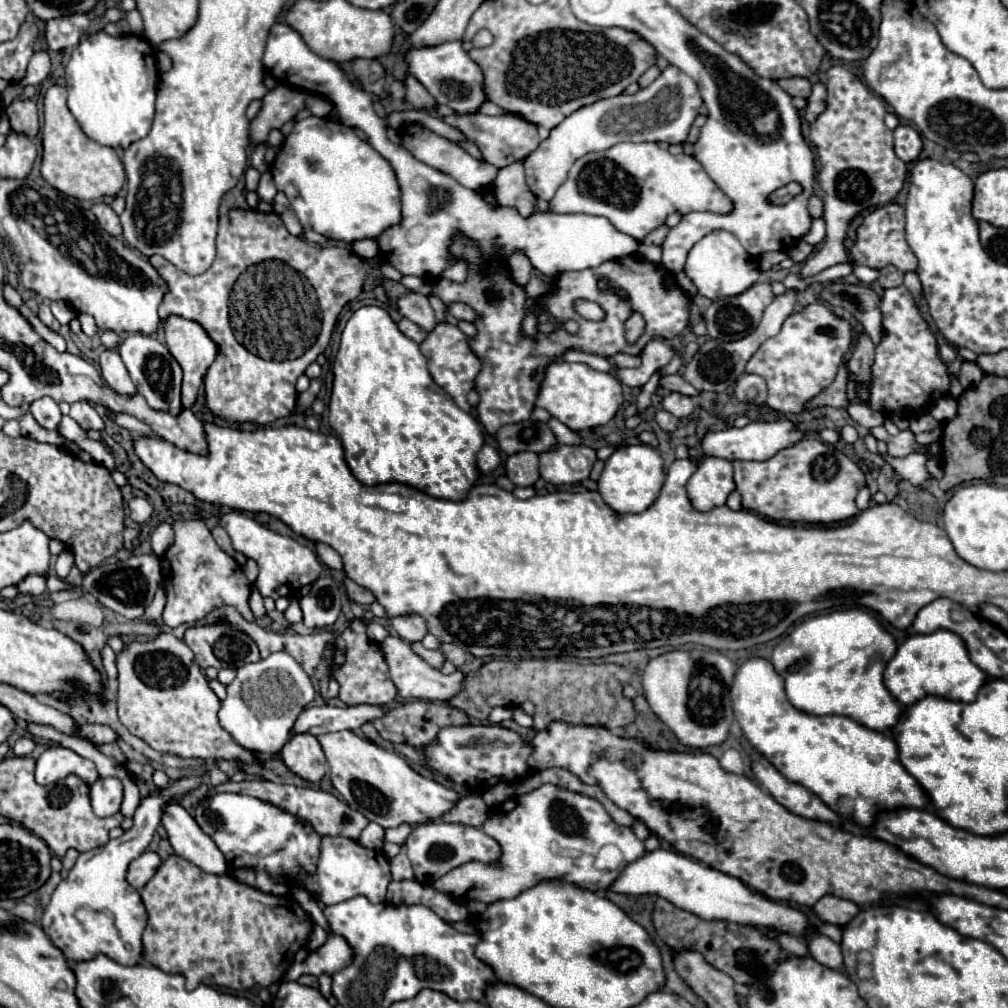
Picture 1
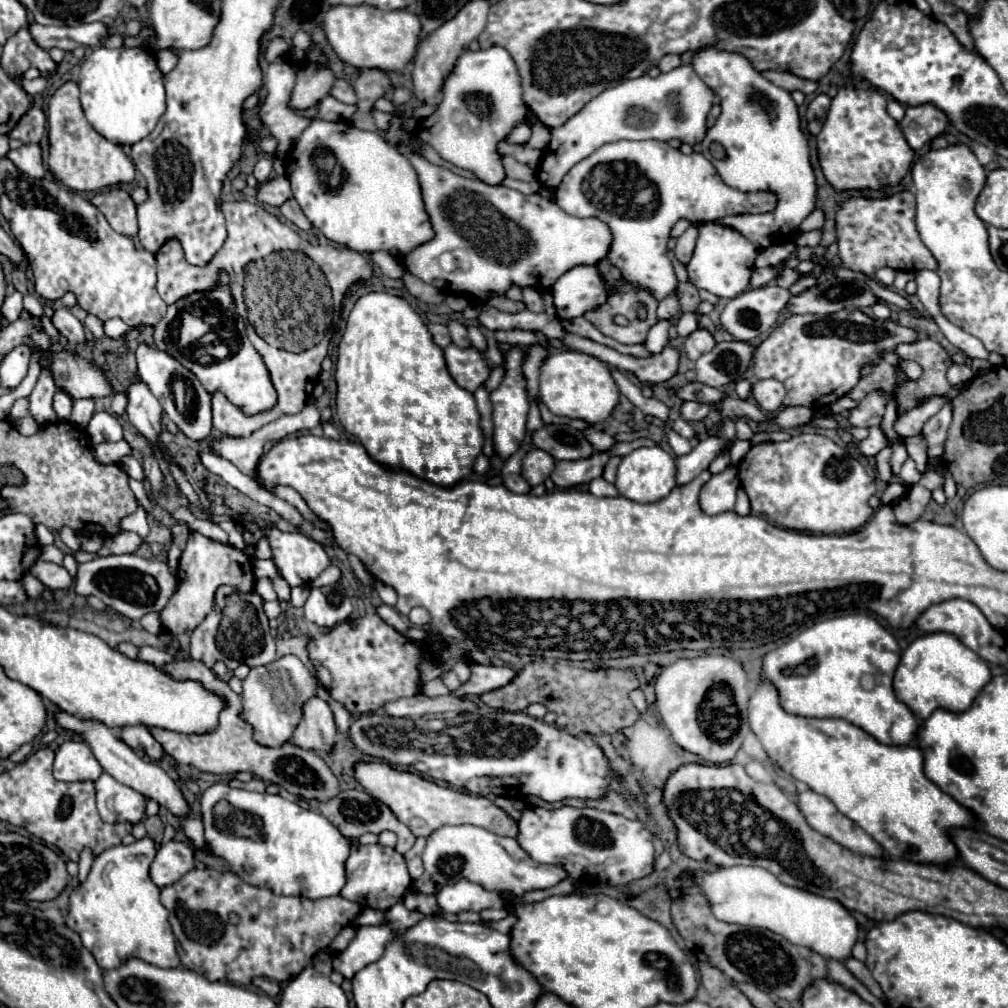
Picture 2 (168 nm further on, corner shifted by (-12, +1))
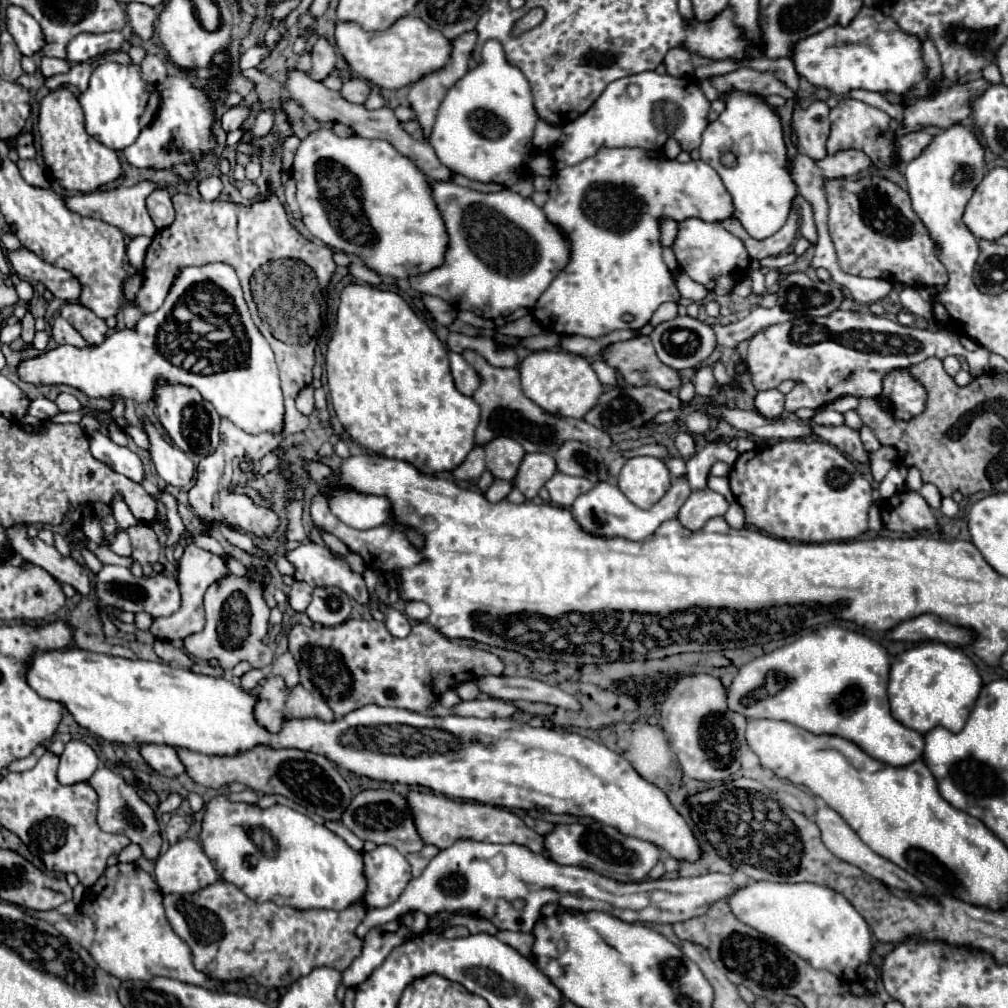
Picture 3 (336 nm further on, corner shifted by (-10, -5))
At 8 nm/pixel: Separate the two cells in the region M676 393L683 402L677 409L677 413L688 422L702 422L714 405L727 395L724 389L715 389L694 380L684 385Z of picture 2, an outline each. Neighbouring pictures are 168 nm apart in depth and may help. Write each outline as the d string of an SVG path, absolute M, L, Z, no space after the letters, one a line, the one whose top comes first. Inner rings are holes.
M691 380L687 385L684 385L676 391L677 397L684 401L698 401L699 403L710 403L716 405L718 401L727 395L724 389L715 389L704 383Z
M684 401L677 409L678 415L682 416L688 422L702 422L713 409L714 405L710 403L699 403L698 401Z

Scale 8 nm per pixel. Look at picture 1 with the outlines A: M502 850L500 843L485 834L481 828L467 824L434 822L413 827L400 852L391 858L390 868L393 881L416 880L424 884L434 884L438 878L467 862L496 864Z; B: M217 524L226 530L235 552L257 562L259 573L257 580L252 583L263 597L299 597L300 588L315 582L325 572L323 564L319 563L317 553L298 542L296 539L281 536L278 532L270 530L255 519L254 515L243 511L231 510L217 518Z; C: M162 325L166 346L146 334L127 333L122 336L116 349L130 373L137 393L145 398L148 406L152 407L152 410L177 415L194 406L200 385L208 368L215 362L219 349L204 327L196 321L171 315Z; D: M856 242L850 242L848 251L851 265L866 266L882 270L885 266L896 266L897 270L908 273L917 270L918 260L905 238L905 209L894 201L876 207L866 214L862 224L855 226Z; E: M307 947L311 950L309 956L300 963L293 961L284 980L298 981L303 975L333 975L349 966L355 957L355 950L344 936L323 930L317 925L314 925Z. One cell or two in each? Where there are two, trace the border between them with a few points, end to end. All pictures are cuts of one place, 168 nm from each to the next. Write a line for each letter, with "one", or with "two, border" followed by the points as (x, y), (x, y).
A: two, border (405, 842), (406, 855), (414, 878)
B: one
C: two, border (166, 345), (169, 353), (182, 370), (183, 383), (180, 386), (180, 400), (185, 408)
D: one
E: two, border (329, 931), (323, 943), (311, 951)

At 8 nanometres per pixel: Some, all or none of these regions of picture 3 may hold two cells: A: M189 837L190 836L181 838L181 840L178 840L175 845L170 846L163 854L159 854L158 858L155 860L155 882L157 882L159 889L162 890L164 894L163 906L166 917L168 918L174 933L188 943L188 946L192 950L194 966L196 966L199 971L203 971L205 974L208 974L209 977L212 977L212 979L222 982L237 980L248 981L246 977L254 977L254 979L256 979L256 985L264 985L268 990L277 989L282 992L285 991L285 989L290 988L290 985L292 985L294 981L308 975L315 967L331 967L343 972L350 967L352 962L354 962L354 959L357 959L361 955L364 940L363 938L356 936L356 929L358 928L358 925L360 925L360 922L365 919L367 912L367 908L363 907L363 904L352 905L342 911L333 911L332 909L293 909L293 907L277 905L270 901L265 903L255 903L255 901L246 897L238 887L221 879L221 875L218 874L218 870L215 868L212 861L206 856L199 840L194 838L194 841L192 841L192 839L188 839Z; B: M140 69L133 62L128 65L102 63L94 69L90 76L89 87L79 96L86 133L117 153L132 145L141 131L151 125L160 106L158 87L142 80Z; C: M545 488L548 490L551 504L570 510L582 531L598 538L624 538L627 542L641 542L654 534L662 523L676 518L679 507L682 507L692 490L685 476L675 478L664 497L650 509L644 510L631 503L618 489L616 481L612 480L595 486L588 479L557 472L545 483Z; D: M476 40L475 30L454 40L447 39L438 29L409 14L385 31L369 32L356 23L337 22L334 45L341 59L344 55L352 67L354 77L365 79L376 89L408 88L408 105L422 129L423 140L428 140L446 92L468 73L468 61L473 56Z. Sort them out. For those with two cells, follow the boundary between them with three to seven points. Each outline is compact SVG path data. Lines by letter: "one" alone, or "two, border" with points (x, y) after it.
A: two, border (220, 879), (193, 892), (164, 894)
B: one
C: two, border (595, 486), (580, 494), (573, 501), (569, 509)
D: two, border (452, 40), (451, 53), (447, 63), (442, 68), (422, 76), (407, 87)

